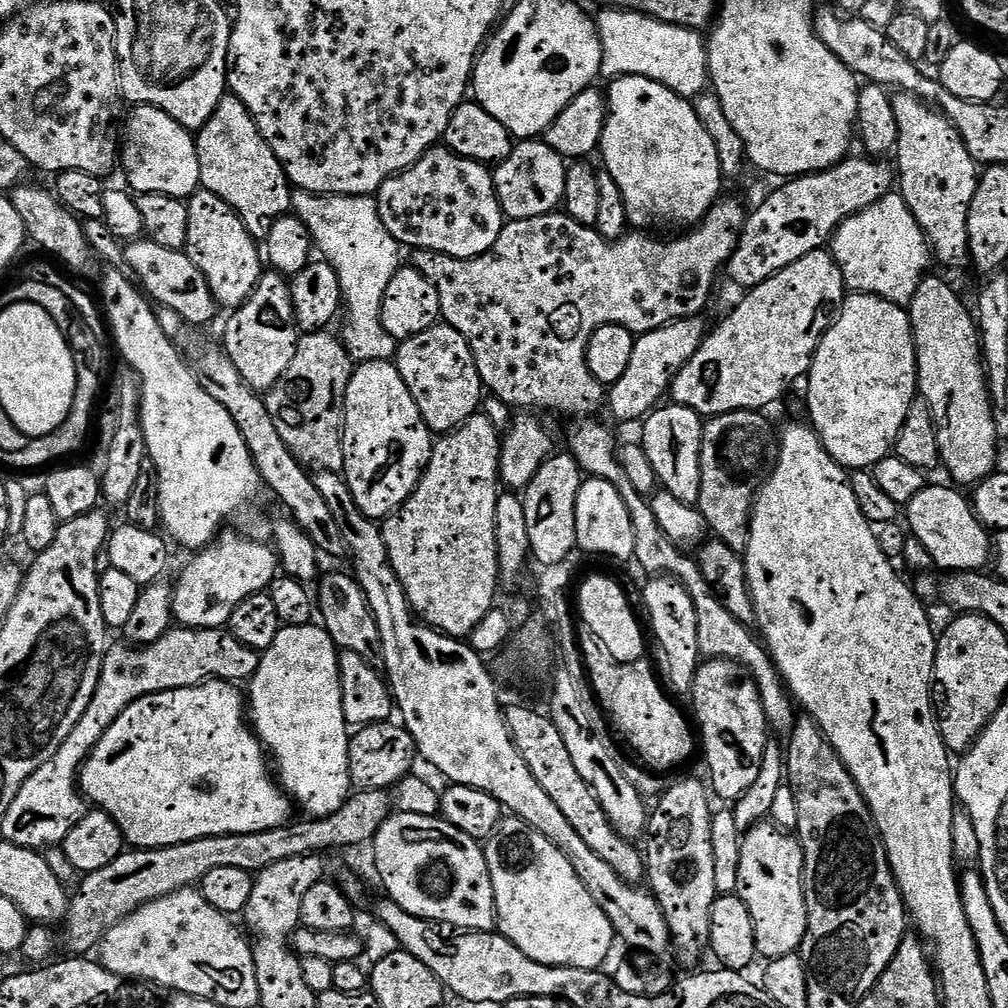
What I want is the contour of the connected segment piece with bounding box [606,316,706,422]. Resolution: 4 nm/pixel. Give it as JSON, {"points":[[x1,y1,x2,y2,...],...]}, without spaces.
{"points":[[691,316,685,320,670,322,658,330,639,333,634,342,634,354,630,354,630,366,626,366,626,374,622,374,622,378,618,378,618,382,611,385,607,393,606,408,609,408,620,420,643,421,648,413,669,395,672,379,676,377,676,373,682,366,686,366,686,362,690,362,690,358,694,358,694,354,700,349,700,344,706,335,706,327,704,328,702,321,700,316]]}

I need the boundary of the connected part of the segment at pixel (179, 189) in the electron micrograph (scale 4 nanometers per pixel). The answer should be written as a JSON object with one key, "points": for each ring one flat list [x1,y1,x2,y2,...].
{"points":[[142,104,131,111,122,128,122,172,124,168,127,187,136,194,166,194,187,201,200,188,200,167,193,133,160,108]]}

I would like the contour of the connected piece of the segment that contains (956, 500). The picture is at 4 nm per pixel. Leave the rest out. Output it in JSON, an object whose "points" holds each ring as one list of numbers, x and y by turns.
{"points":[[924,487,906,506,907,527,915,543,917,540,928,551,928,556,937,564,935,565,937,569,948,572,974,572,987,569,994,556,993,537,989,529,984,527,984,523,976,517,969,497,955,492,960,491,955,487,952,488]]}

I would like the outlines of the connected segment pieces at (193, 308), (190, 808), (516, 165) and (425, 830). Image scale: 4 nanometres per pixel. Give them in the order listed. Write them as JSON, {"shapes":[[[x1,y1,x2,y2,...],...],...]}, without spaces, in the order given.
{"shapes":[[[137,238,125,247,124,263,129,271,132,270,131,275,138,281,139,287,143,289,148,298,161,308,169,308,177,312,185,324,189,326,208,324,215,318,216,312,218,313,214,294,210,290,206,278,202,278,202,270,198,270,198,266,194,266,194,262,190,262,187,251,166,250,166,246,158,246,158,242,147,238]],[[206,680,202,684,195,684,189,688,179,688,178,690,166,690,165,692,155,692,149,696,144,696,140,700,133,702,126,710,122,710,122,714,118,714,118,718,110,726,110,730,106,730,106,734,102,734,102,738,98,742,98,746,94,746,94,750,84,761,82,767,80,767,80,774,78,777,78,787,85,800,91,802,97,809,104,811,106,814,110,814,110,818,114,818,114,822,118,822,118,830,122,830,125,841,133,849,138,848,165,848,166,846,178,846,182,842,194,842,198,838,206,838,207,836,225,836,226,834,254,834,255,832,265,832,266,830,274,830,275,828,281,828,283,824,289,823,293,819,292,808,294,809,293,801,290,799,287,792,280,787,279,783,275,779,272,780,268,777,268,768,270,772,270,760,266,755,266,749,261,744,260,739,256,737,256,733,249,721,246,719,246,700,240,692,235,683,227,680]],[[543,139,521,140,502,163,495,165,496,197,508,220,538,218,563,205,568,164]],[[397,811,378,830,374,847,376,872,388,891,387,899,402,910,469,932,496,928,494,886,481,841,468,837,439,815]]]}

